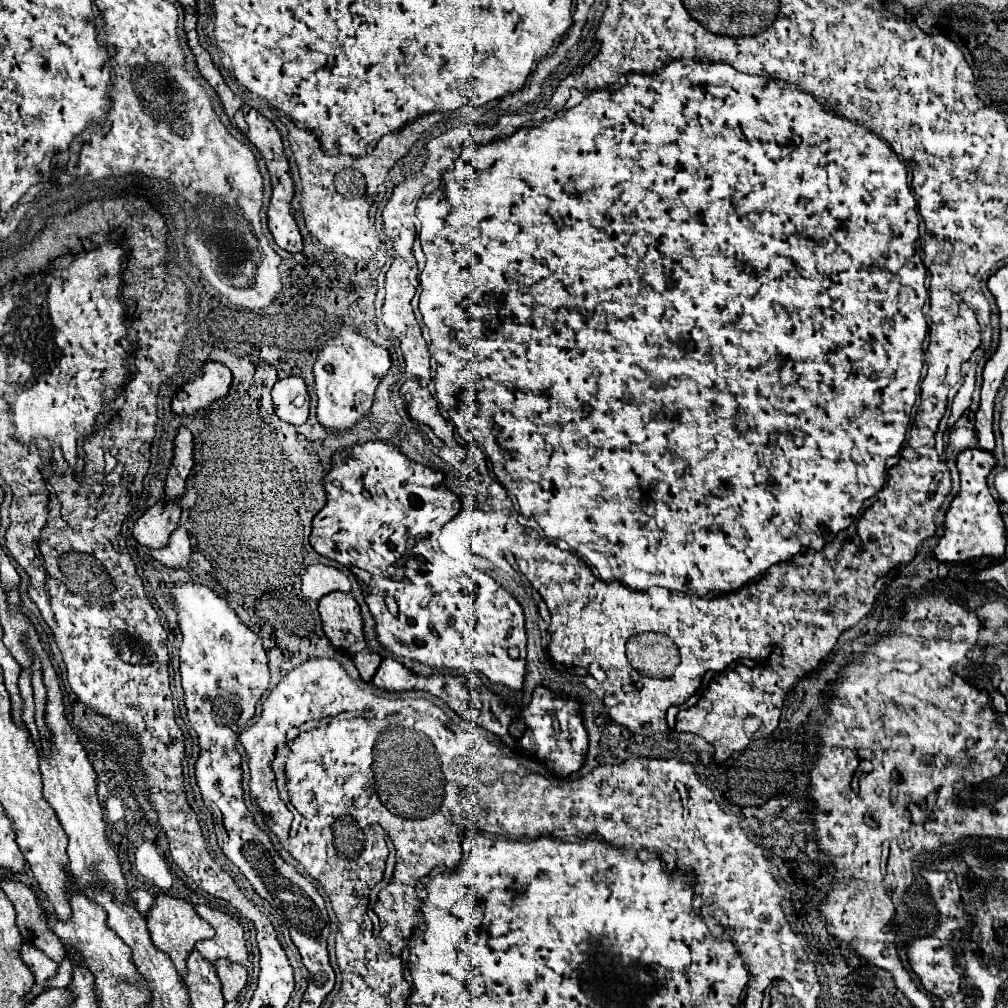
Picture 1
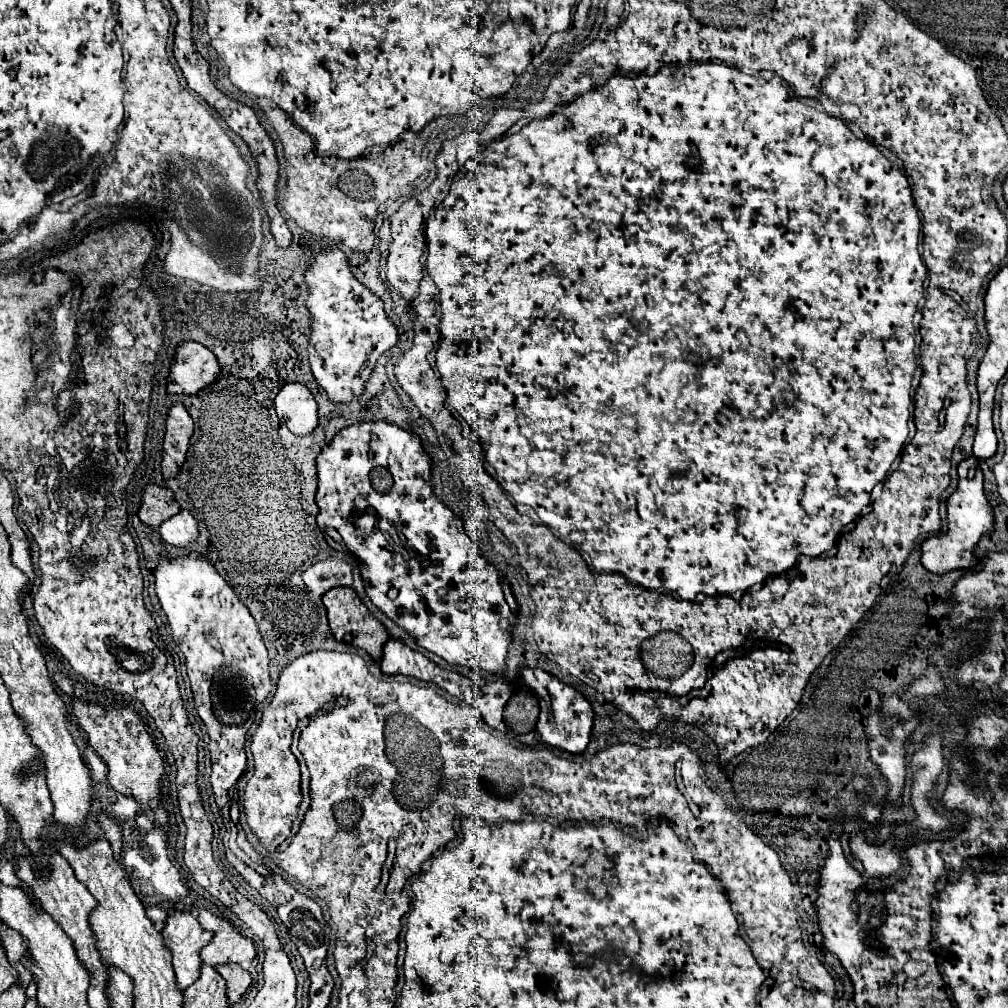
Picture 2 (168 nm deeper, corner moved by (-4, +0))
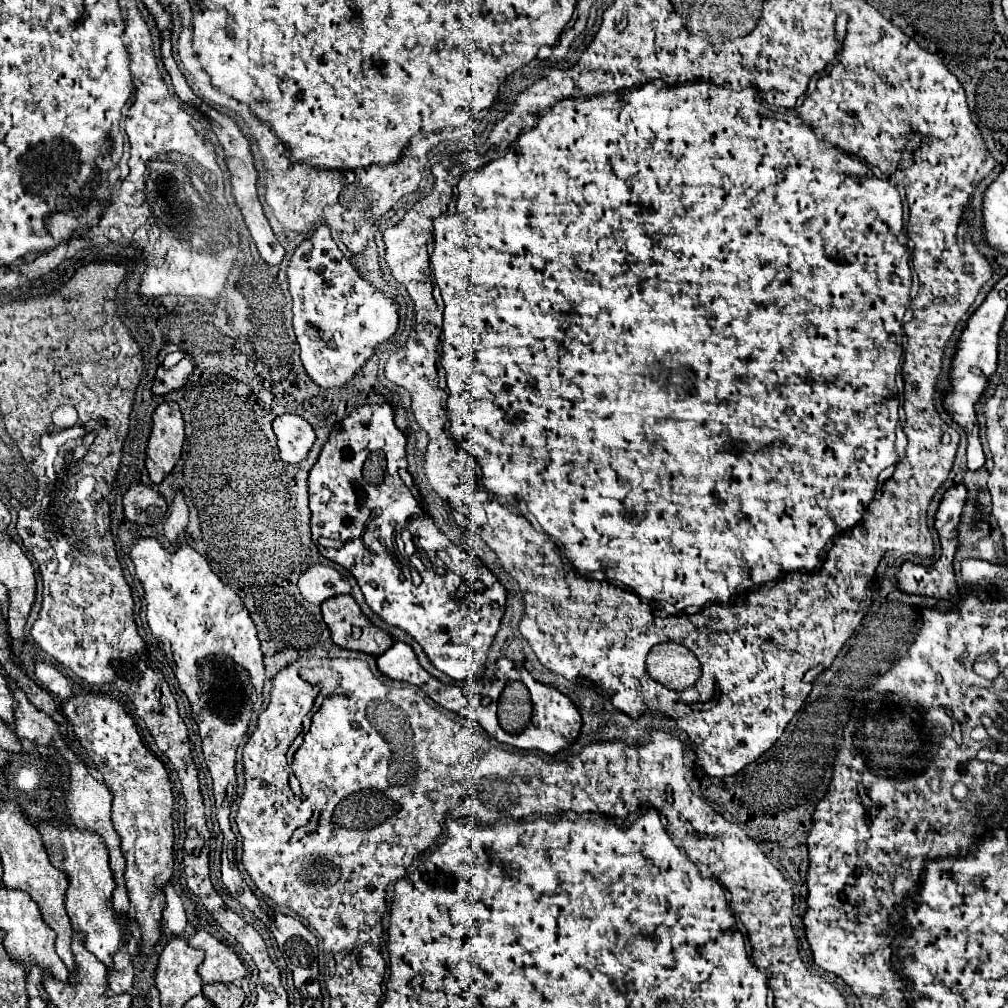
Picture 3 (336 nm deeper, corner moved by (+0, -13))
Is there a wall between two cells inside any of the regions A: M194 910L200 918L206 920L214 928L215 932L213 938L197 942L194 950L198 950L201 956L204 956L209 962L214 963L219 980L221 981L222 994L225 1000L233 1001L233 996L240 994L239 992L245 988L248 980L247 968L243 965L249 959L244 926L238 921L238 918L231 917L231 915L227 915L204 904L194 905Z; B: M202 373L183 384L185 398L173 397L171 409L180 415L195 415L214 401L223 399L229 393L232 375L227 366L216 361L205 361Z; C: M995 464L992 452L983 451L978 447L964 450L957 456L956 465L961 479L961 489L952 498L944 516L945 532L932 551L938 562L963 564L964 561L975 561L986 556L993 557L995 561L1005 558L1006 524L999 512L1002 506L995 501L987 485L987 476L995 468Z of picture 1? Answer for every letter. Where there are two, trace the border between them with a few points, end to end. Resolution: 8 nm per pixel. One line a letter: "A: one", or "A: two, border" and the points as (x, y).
A: two, border (213, 962), (222, 957), (242, 965)
B: one
C: one

